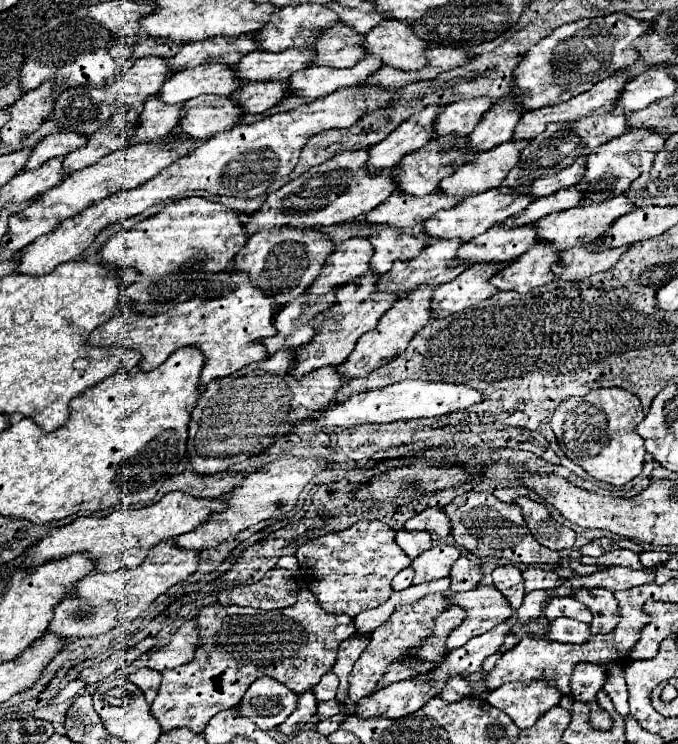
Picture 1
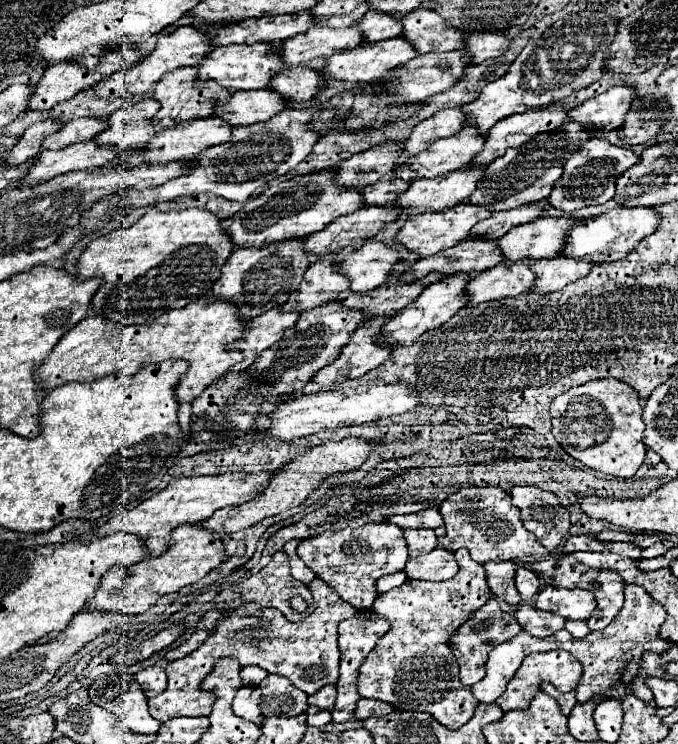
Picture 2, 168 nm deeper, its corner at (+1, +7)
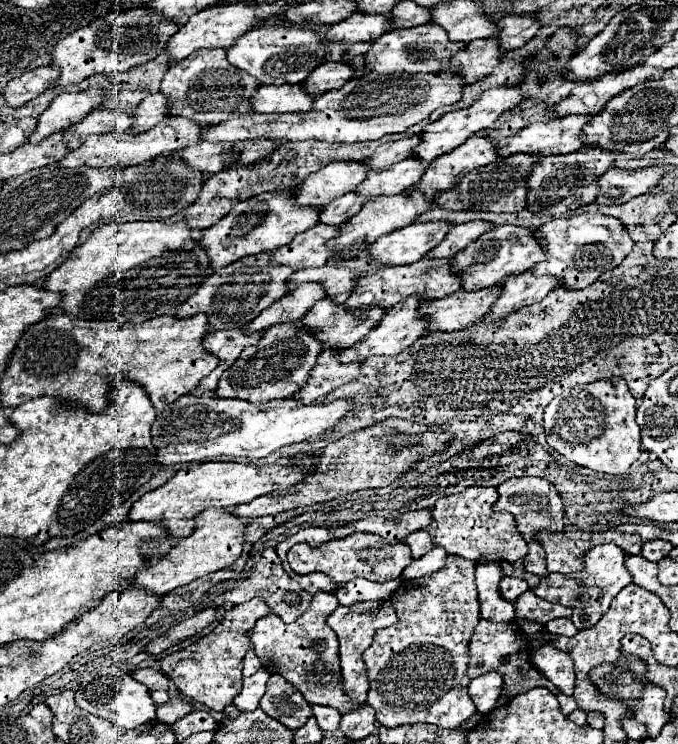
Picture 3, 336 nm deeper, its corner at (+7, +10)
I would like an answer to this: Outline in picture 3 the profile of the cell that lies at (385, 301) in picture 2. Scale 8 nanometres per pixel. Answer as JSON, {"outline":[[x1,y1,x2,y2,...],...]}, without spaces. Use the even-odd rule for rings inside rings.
{"outline":[[321,298,315,306,301,318,309,328,319,328,317,338,329,348,349,348,365,334,377,326,387,310,369,306,365,310,349,310,343,304,335,304,329,298]]}

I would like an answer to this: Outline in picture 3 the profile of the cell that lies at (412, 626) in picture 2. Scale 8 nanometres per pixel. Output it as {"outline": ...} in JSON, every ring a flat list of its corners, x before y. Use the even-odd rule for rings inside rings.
{"outline":[[449,556,449,564,443,570,431,576,421,576,417,580,407,580,393,594,399,620,389,628,377,630,373,644,363,652,363,662,369,676,367,704,375,708,379,724,393,728,401,724,427,722,439,728,459,728,473,716,473,712,477,712,473,708,473,700,467,694,467,644,473,628,481,618,473,570,473,562,461,556]]}

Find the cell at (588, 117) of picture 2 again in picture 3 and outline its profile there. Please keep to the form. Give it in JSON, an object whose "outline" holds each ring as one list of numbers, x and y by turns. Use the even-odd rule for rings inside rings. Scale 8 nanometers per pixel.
{"outline":[[569,114,563,118,549,118,533,122,513,136,497,142,499,154,509,156,515,152,529,154,569,154,585,146,583,126,593,120,593,114]]}

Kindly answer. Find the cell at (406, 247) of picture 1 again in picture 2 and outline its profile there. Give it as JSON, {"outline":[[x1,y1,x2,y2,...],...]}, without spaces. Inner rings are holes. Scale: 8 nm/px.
{"outline":[[367,239,361,249,347,247,335,255,335,273,345,275,351,283,349,289,363,295,381,287,397,261,397,251,375,239]]}

